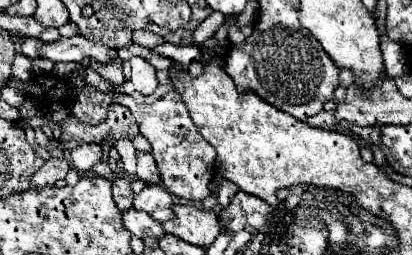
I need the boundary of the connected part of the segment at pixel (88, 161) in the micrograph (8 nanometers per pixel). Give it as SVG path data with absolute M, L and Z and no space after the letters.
M82 144L70 152L70 162L72 168L78 172L88 172L92 170L94 164L102 162L102 146L100 144Z

